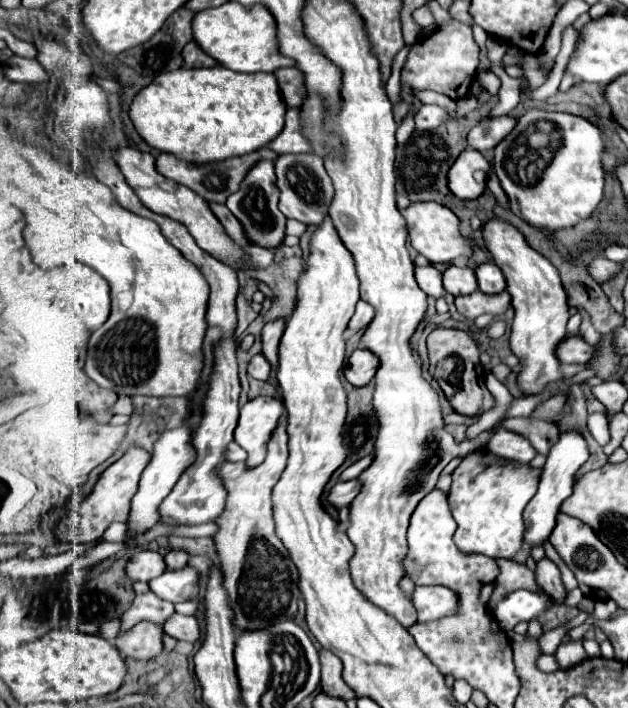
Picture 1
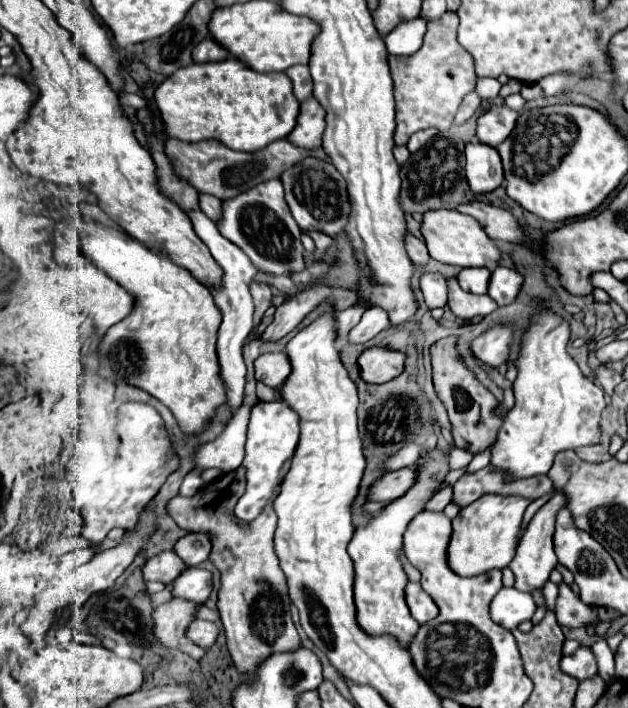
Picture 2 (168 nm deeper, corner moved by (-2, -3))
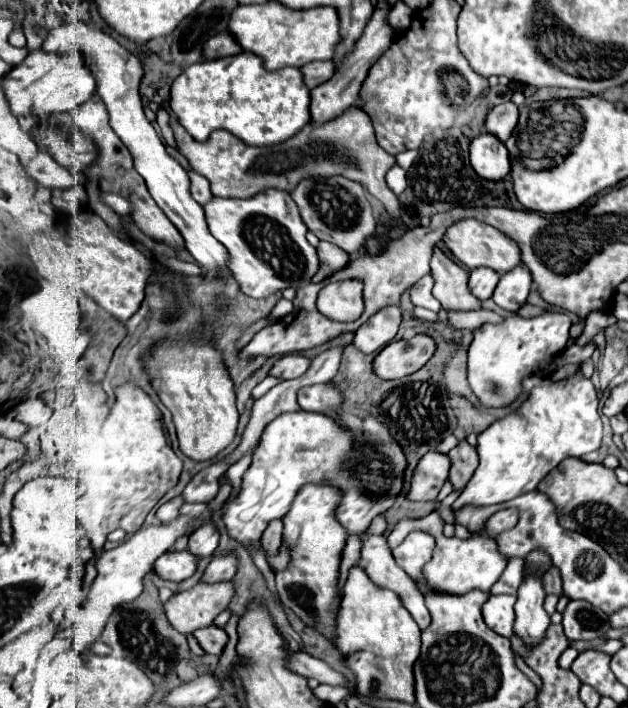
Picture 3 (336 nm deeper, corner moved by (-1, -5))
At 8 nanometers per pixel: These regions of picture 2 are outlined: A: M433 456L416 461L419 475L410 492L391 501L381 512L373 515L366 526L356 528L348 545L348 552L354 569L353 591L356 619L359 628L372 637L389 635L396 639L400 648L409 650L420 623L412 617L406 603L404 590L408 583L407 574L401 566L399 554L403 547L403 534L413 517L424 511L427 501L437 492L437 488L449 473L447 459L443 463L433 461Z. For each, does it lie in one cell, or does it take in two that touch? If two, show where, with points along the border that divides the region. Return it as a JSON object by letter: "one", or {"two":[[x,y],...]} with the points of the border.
{"A":"one"}

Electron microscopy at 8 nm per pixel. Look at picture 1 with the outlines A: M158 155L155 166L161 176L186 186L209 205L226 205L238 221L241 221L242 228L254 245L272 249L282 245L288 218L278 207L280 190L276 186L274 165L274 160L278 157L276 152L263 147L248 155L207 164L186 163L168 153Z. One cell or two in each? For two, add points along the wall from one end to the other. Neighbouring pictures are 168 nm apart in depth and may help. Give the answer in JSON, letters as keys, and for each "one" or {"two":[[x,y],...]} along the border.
{"A":{"two":[[273,160],[270,158],[259,159],[244,174],[237,189],[224,201],[225,204]]}}

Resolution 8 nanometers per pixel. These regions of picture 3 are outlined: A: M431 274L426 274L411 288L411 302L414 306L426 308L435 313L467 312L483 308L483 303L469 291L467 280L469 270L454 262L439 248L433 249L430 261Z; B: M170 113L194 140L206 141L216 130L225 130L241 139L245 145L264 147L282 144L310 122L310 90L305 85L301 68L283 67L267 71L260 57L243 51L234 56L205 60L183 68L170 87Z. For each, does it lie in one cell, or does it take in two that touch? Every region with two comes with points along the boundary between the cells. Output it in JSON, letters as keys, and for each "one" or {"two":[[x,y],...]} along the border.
{"A":{"two":[[431,273],[434,281],[432,294],[443,310]]},"B":"one"}

